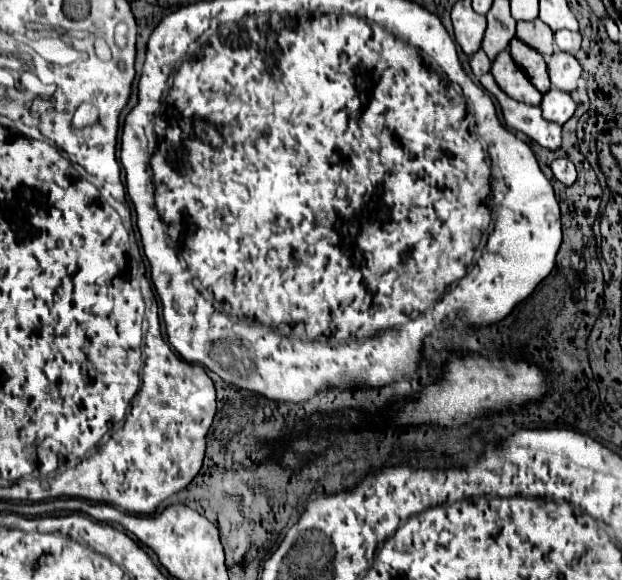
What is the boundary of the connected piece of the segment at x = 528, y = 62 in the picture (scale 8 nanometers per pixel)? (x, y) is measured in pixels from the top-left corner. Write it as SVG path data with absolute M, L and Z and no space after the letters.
M514 38L510 42L510 54L512 54L514 62L526 72L530 82L540 90L540 94L546 94L550 88L550 80L548 80L544 58L536 50L532 50L524 42L520 42L518 38Z

